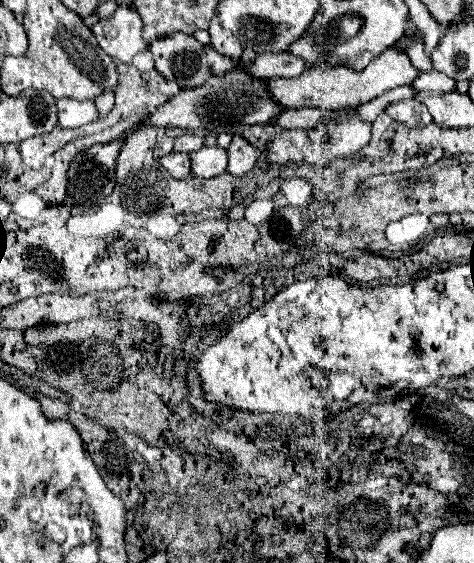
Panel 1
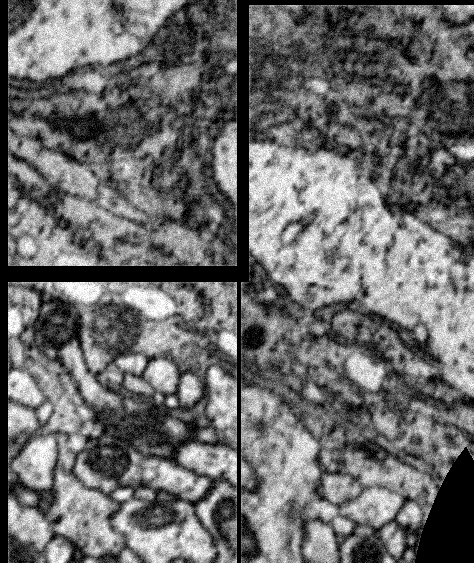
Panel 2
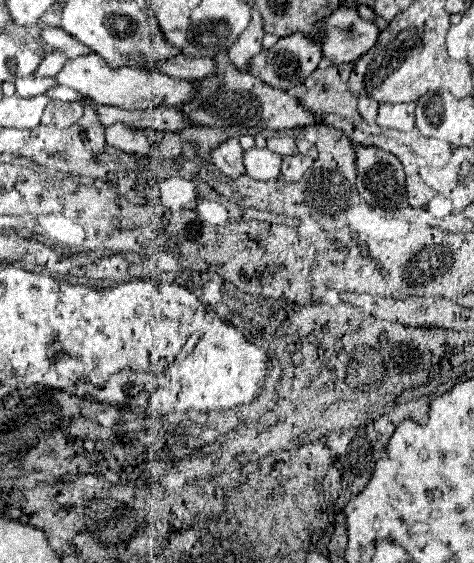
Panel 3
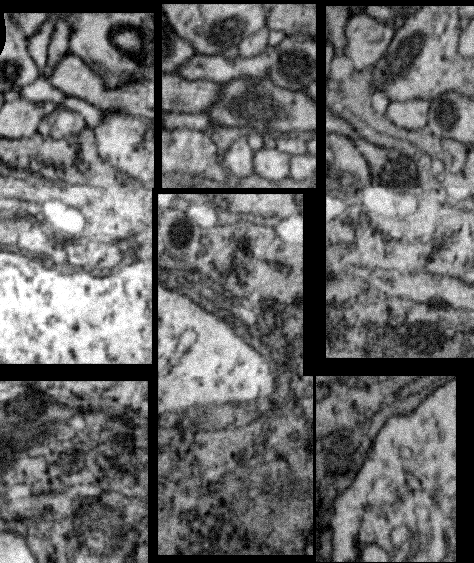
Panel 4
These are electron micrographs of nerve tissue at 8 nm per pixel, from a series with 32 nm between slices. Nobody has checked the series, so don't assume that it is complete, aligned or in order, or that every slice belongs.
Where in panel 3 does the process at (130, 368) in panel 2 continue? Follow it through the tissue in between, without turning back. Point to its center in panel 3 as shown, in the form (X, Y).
(292, 168)

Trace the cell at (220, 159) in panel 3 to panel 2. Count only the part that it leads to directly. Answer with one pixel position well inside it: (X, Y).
(191, 390)

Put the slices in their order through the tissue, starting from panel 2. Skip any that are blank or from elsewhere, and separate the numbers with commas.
2, 4, 1, 3

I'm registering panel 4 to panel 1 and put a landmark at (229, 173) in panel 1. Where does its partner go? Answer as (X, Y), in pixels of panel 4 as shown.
(248, 177)

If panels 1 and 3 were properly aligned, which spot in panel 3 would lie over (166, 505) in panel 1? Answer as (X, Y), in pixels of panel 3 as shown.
(307, 505)

